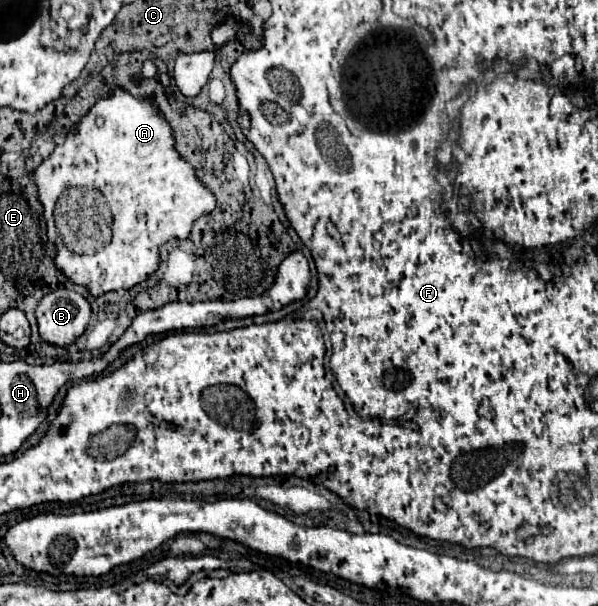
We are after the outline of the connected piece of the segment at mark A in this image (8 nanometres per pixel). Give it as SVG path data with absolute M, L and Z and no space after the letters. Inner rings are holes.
M115 88L109 98L99 98L87 116L79 120L67 132L65 142L59 144L51 156L43 160L43 164L35 170L35 182L39 188L39 200L43 204L43 216L47 222L47 236L55 244L57 254L53 258L55 266L75 284L85 286L93 296L101 296L119 288L133 288L139 282L147 280L159 268L159 248L169 240L187 240L193 228L193 222L203 214L209 214L217 198L215 194L197 178L195 168L175 150L175 136L171 124L163 118L161 110L155 104L153 96L135 98L123 88ZM69 186L87 186L97 188L107 198L107 204L113 214L113 240L103 250L91 256L71 254L67 246L61 242L55 222L53 222L53 206L61 192Z

